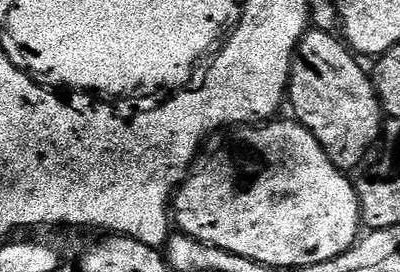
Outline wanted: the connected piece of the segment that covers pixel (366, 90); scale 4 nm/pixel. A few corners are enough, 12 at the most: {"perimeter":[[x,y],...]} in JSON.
{"perimeter":[[308,29],[289,107],[333,165],[381,135],[381,104],[338,34]]}

